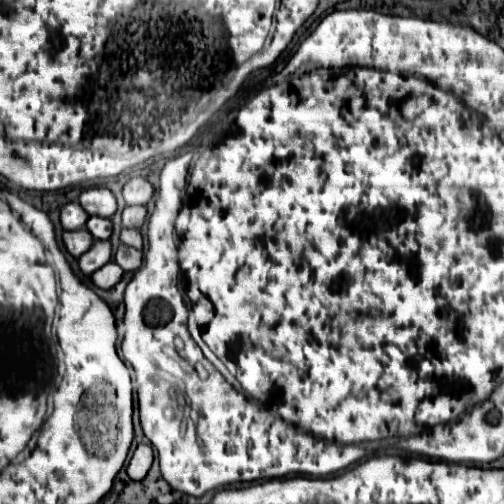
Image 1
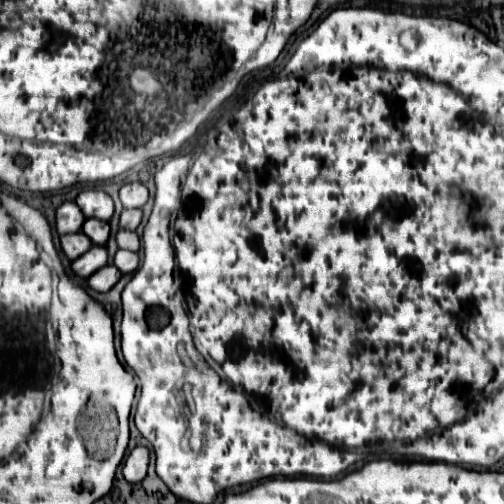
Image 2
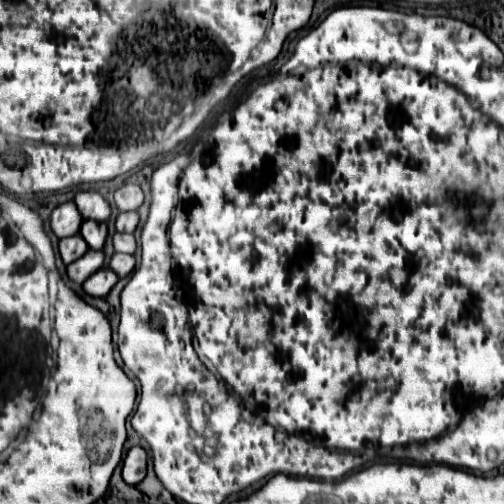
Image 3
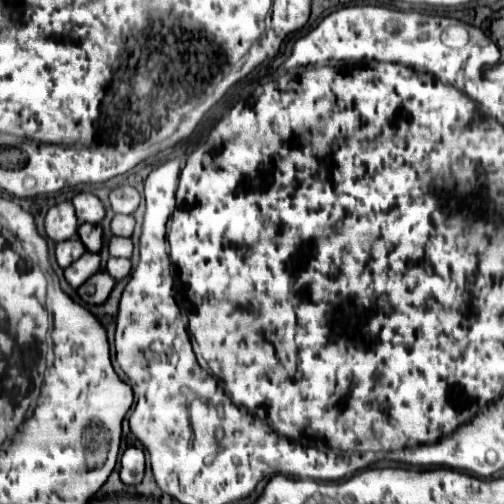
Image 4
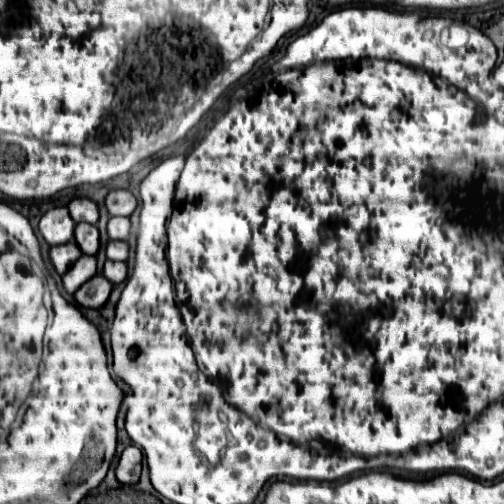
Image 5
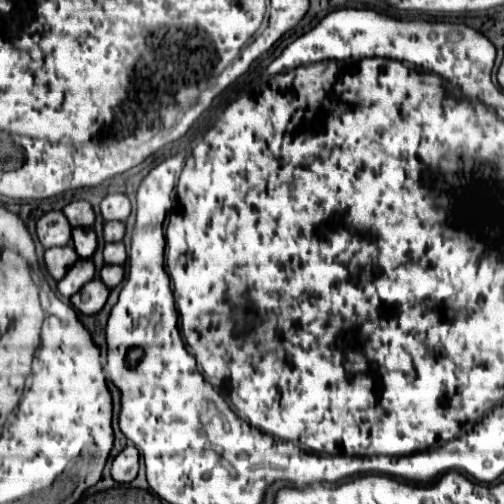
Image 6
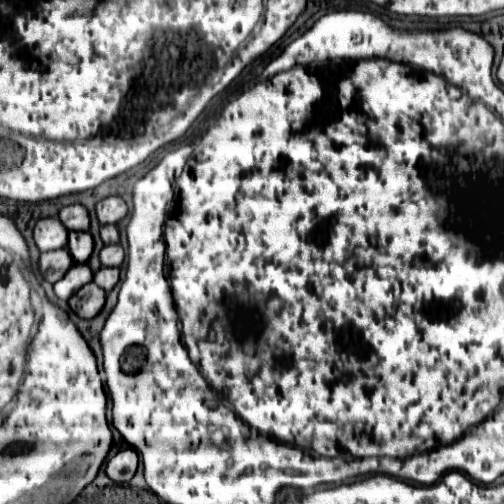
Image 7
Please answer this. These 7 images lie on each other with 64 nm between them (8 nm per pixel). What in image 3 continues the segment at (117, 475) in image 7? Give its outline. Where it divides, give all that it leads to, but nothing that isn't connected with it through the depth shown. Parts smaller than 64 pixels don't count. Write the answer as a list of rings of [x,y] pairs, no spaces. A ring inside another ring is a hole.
[[[134,446],[128,450],[124,464],[122,464],[122,478],[128,484],[138,484],[144,480],[146,476],[146,462],[148,462],[148,454],[144,448]]]

